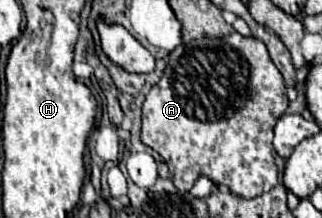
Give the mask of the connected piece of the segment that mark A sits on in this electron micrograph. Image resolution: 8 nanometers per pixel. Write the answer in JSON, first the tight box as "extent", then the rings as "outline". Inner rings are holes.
{"extent":[141,32,289,200],"outline":[[[233,32],[229,36],[223,36],[223,38],[209,38],[209,36],[203,36],[199,40],[191,40],[189,44],[179,44],[171,54],[169,54],[169,62],[167,62],[167,68],[159,80],[159,84],[155,84],[151,88],[151,92],[147,94],[145,98],[145,104],[143,104],[143,130],[141,130],[141,140],[143,144],[151,146],[155,152],[159,152],[159,156],[165,160],[167,168],[169,168],[169,178],[173,180],[175,188],[179,192],[189,192],[193,188],[193,184],[197,182],[199,176],[207,176],[213,184],[217,186],[225,186],[231,194],[239,196],[239,198],[245,198],[245,200],[251,200],[251,198],[257,198],[265,192],[269,192],[275,184],[277,184],[277,166],[273,162],[273,146],[271,146],[271,136],[273,136],[273,126],[275,126],[275,120],[279,116],[285,114],[287,106],[289,106],[289,100],[287,100],[287,86],[285,86],[285,80],[281,76],[281,72],[277,70],[277,66],[271,62],[269,58],[269,52],[265,48],[265,44],[253,36],[245,38],[241,36],[239,32]]]}

